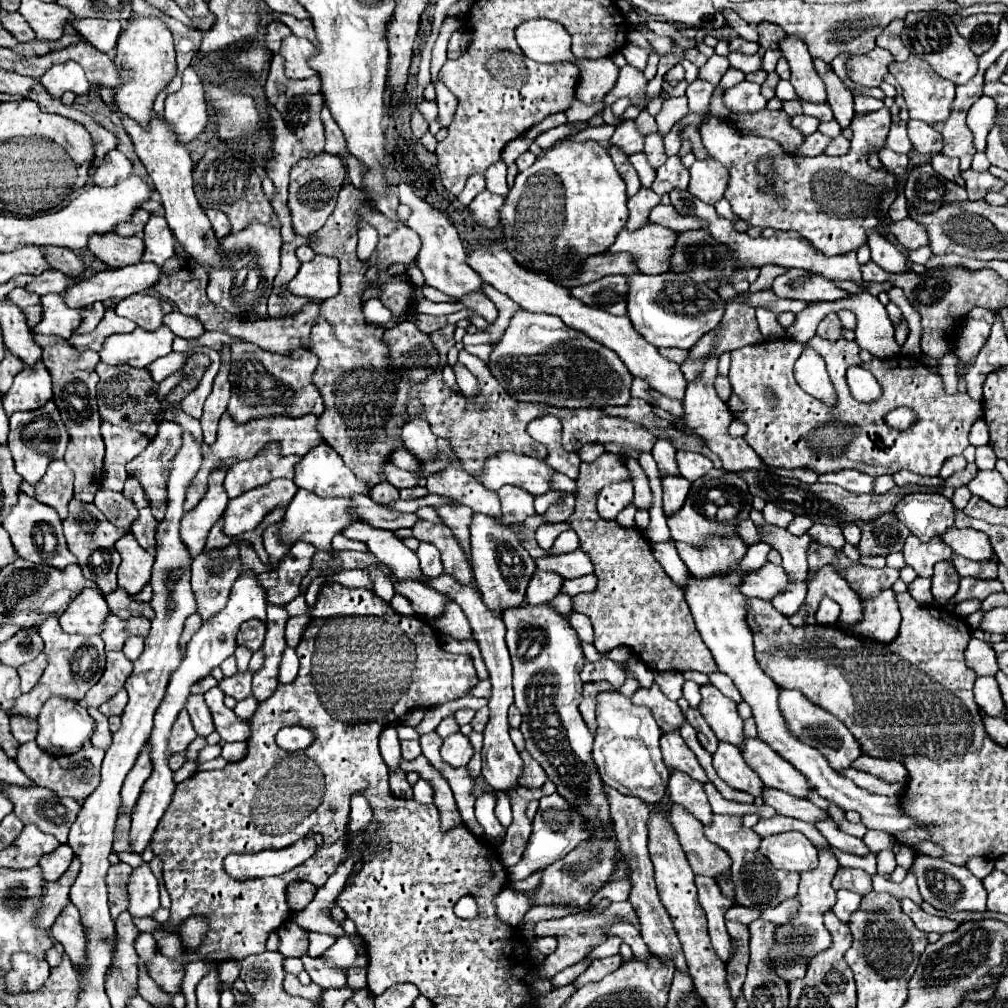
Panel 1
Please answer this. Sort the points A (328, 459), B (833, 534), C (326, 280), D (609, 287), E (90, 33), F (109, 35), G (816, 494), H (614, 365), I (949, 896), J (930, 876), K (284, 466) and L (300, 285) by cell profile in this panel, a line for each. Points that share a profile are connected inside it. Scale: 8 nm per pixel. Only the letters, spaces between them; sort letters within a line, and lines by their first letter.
A
B
C L
D
E F
G
H
I J
K

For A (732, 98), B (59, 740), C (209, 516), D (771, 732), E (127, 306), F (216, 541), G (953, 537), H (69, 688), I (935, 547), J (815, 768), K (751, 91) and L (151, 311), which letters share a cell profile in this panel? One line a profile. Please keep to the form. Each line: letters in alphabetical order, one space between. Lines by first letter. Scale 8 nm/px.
A K
B
C
D J
E L
F
G
H
I

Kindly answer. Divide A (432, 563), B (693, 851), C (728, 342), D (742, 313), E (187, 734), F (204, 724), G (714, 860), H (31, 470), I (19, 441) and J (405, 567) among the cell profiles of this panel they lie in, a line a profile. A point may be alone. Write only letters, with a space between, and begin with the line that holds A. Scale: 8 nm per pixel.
A
B G
C D
E
F
H I
J

